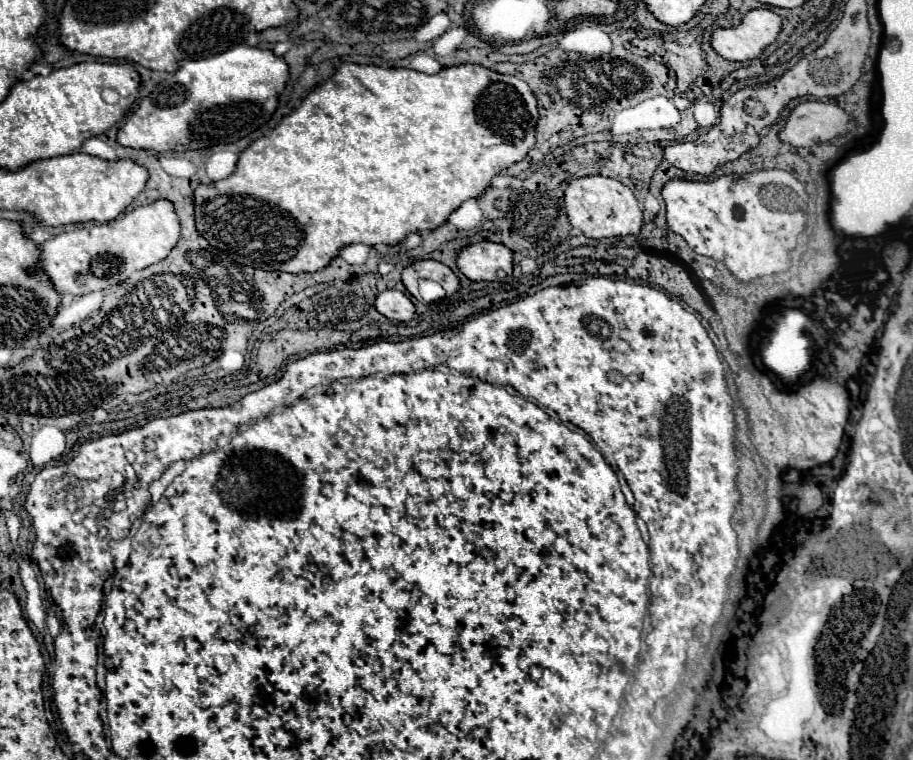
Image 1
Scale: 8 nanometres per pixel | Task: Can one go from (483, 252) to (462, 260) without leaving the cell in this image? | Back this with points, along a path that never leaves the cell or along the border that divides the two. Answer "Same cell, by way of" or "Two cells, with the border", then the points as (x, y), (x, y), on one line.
Same cell, by way of (473, 256)

